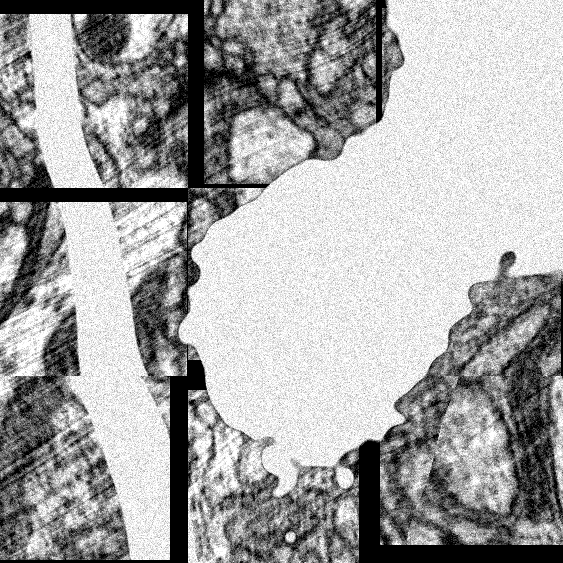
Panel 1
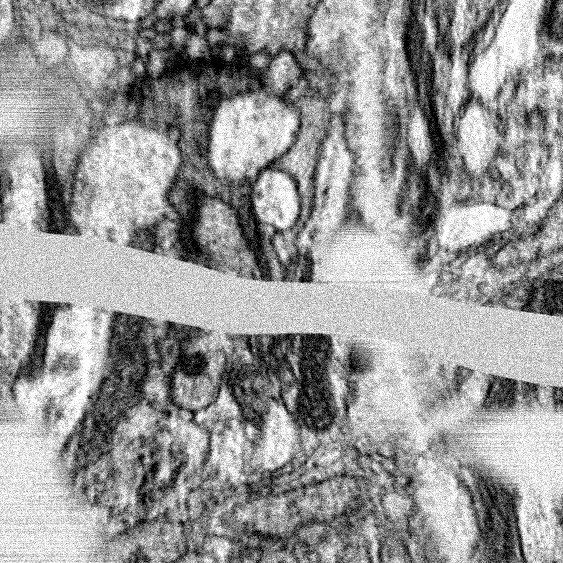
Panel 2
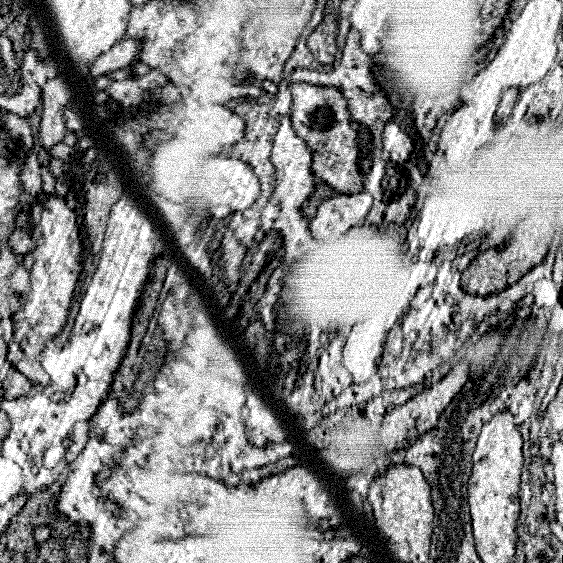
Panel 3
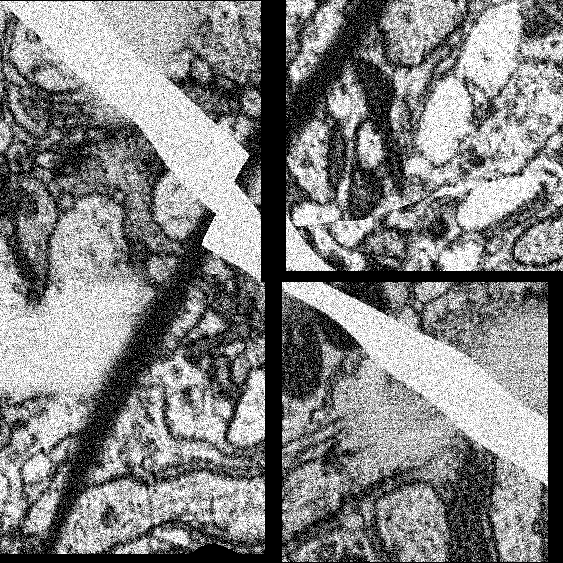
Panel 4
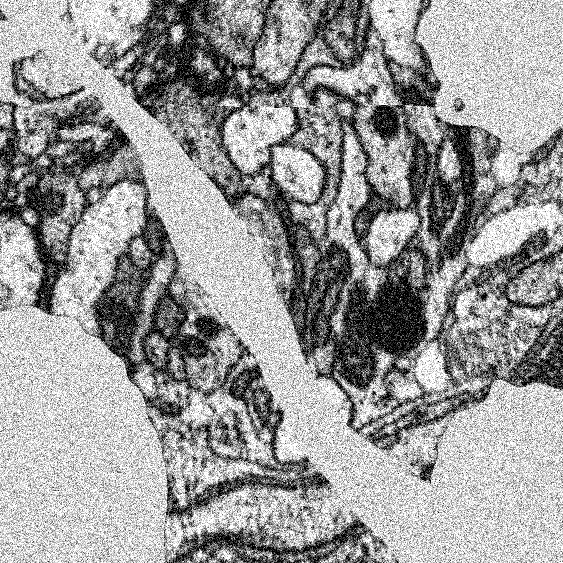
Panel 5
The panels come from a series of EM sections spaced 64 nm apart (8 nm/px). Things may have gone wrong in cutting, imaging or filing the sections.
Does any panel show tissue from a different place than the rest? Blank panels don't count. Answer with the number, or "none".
none

